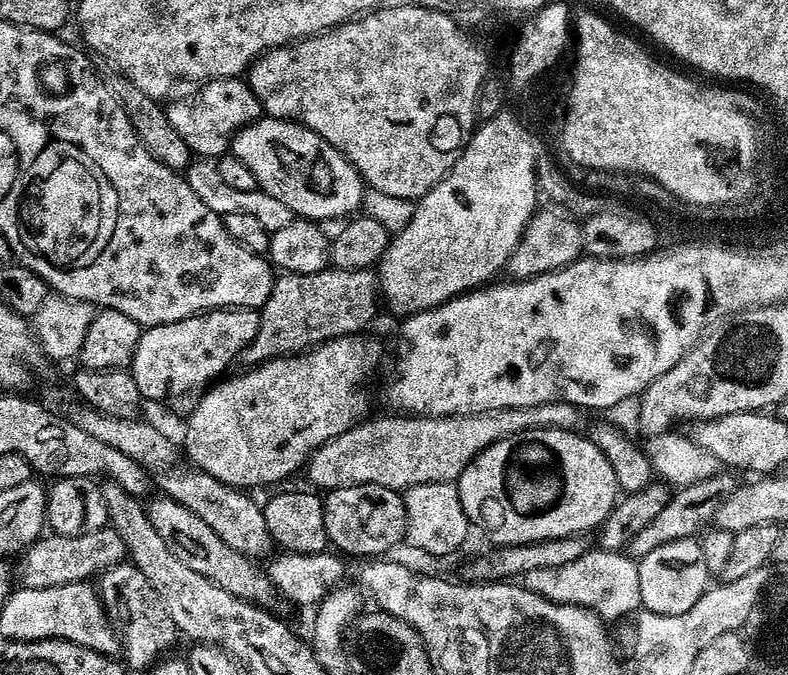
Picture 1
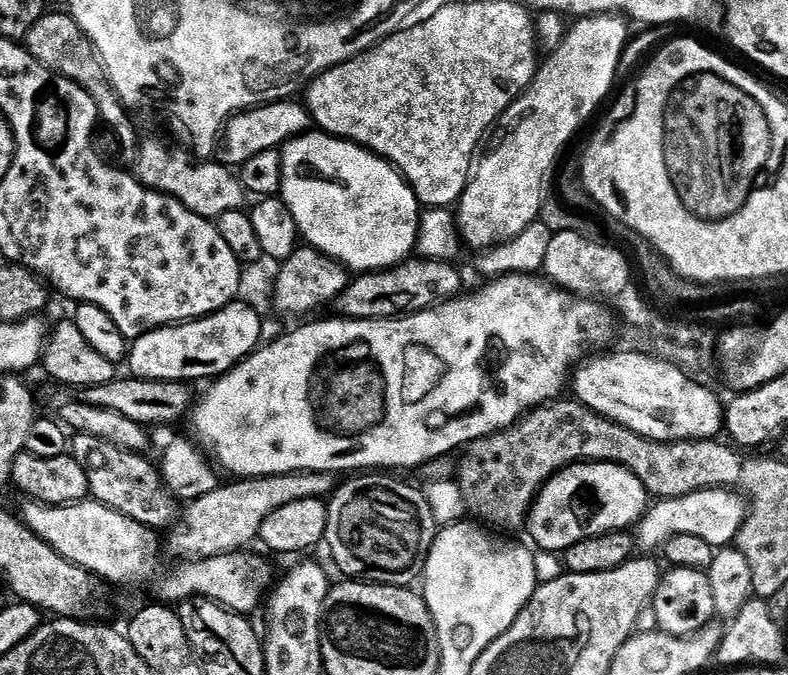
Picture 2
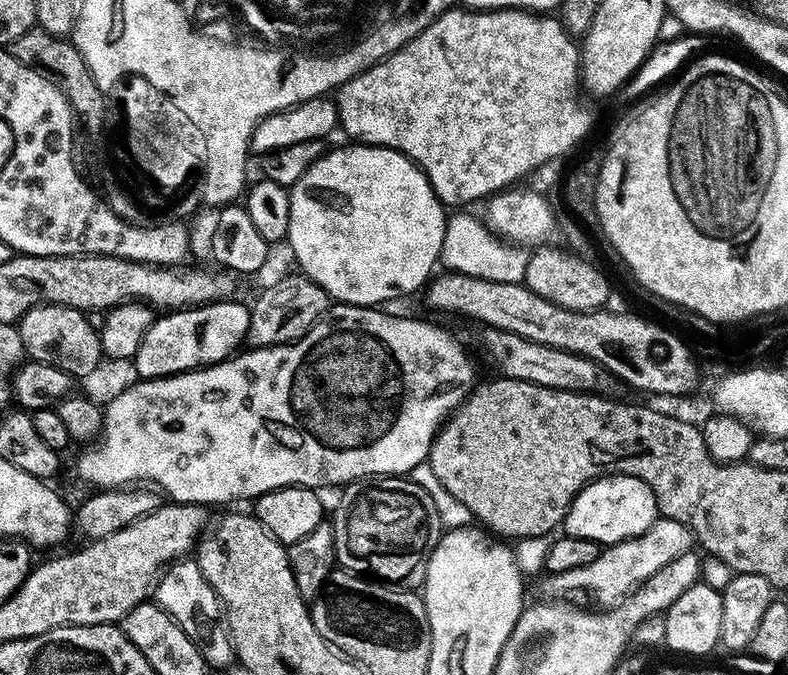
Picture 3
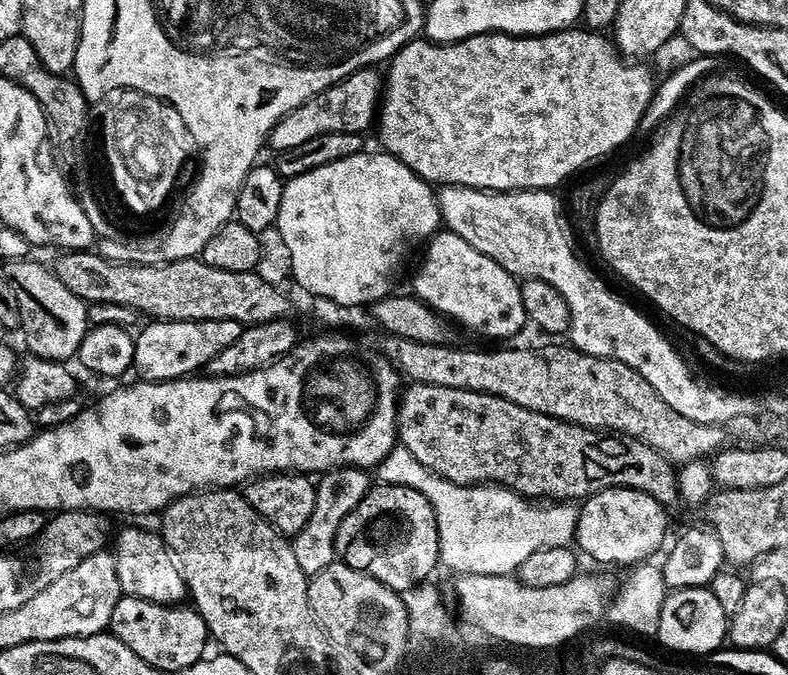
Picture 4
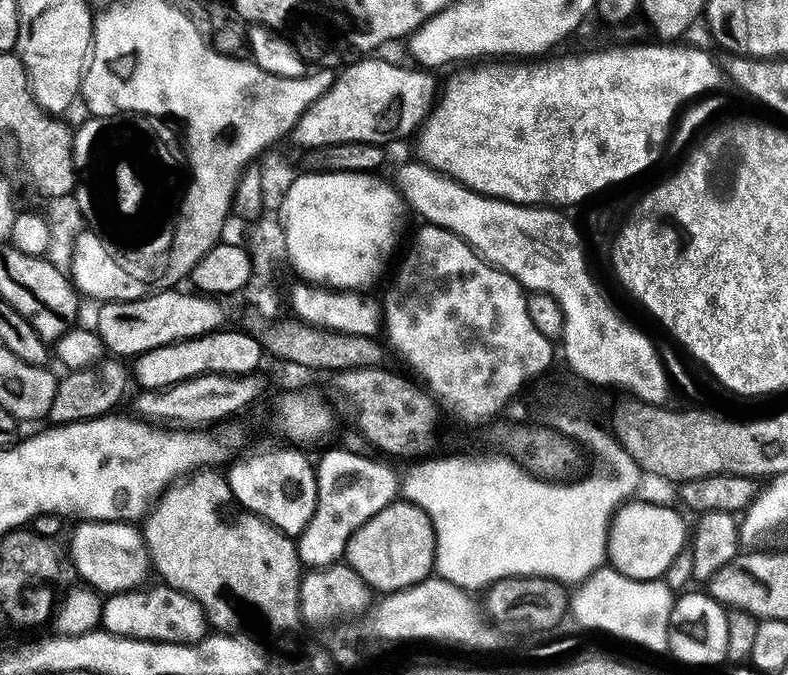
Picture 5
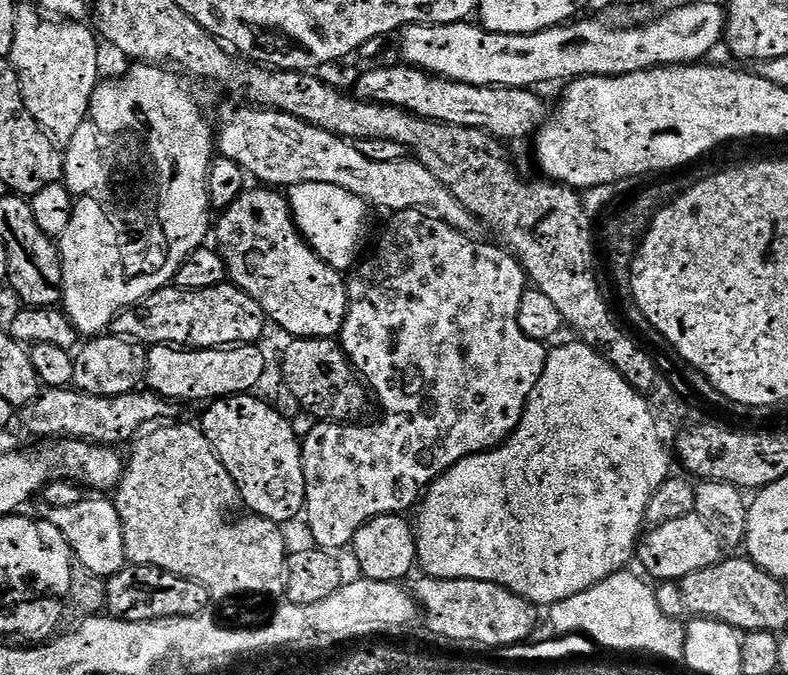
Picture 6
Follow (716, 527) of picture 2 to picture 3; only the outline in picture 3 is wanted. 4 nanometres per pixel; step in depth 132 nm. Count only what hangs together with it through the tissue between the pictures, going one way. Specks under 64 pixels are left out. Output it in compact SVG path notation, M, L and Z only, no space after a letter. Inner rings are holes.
M663 518L657 519L654 527L644 536L636 536L605 547L592 564L564 573L547 575L540 586L543 595L541 597L546 600L562 600L575 591L586 592L597 603L597 607L604 610L612 609L625 602L637 588L675 559L693 551L697 544L692 529L687 528L685 524Z

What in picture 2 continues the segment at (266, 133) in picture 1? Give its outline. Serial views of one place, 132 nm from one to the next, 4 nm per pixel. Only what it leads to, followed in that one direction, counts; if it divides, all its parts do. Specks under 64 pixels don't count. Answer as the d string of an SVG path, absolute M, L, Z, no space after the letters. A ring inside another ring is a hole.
M319 130L309 131L303 136L295 136L287 144L279 149L280 155L280 189L279 195L282 197L285 206L292 211L292 217L296 219L296 226L301 237L304 236L311 247L323 252L329 260L336 260L343 264L352 274L363 274L366 272L378 272L381 268L394 268L397 264L403 264L417 251L420 239L420 216L422 205L414 194L414 190L409 186L407 180L396 171L393 165L387 160L381 159L375 152L369 152L367 148L362 148L352 140L342 140L339 136L330 136L326 132Z

